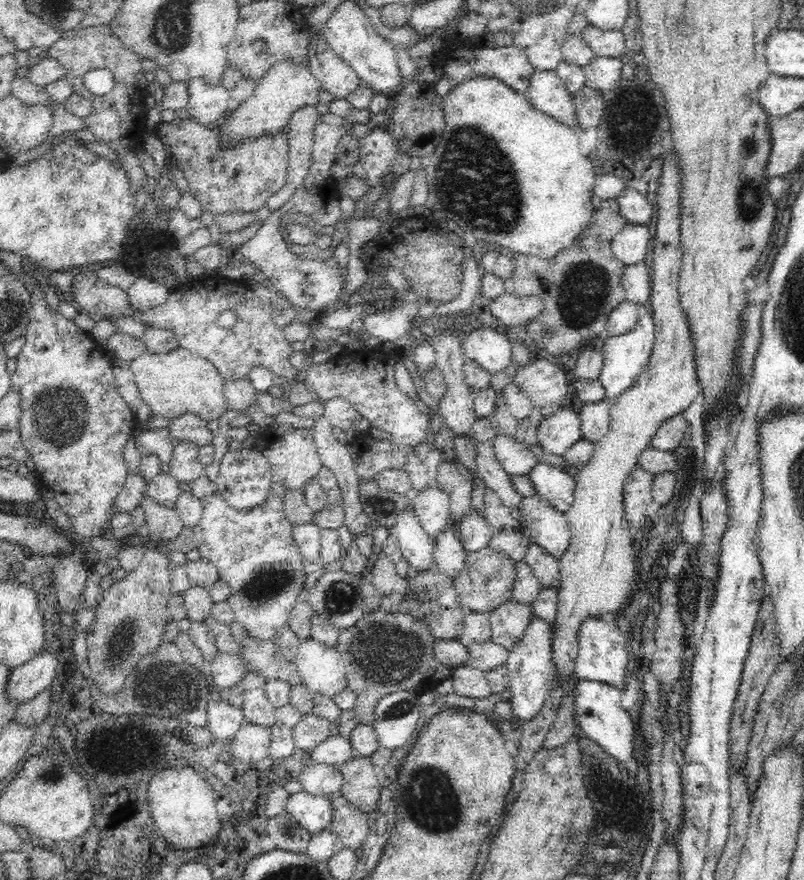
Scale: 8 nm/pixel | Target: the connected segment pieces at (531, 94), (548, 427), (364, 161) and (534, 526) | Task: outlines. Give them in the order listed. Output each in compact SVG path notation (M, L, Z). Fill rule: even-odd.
M555 70L534 71L524 97L536 110L574 127L577 124L573 95Z
M572 402L564 409L544 412L537 428L537 439L546 452L559 457L578 439L582 439L581 420L575 403Z
M375 126L359 139L359 160L366 171L367 189L371 189L388 171L399 146L391 131Z
M537 494L531 497L522 497L517 506L516 515L521 524L519 530L531 540L541 546L548 554L559 559L569 547L571 533L564 513L558 512L548 501Z

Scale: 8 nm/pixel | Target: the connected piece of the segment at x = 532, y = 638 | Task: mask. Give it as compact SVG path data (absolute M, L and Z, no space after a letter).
M533 617L523 634L523 639L509 649L506 667L508 667L508 689L511 692L511 711L522 724L532 721L539 714L550 691L554 689L552 664L551 625Z

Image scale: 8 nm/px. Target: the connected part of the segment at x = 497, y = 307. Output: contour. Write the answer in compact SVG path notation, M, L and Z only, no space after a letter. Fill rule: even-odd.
M502 293L498 300L490 302L492 316L500 321L500 325L520 329L532 318L540 316L544 310L544 302L536 296L516 297L512 294Z

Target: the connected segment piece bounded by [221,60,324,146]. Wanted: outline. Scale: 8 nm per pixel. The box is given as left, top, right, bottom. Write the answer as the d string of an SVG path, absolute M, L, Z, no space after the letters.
M282 60L271 66L264 78L257 83L253 93L221 124L221 146L236 146L242 140L280 132L288 124L293 112L303 106L318 104L319 90L322 88L324 85L311 74L307 60L300 64Z

